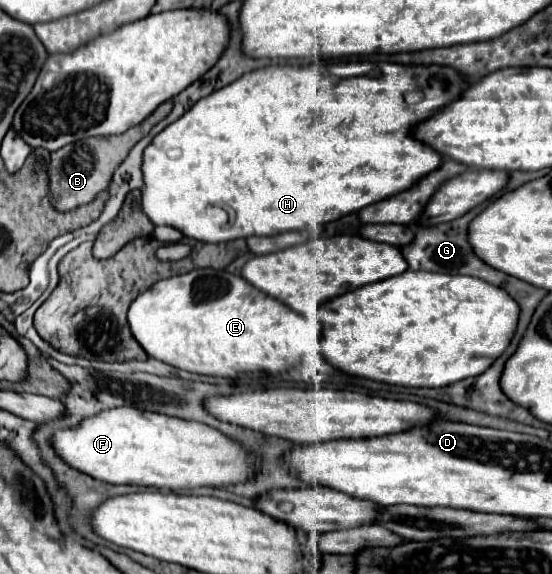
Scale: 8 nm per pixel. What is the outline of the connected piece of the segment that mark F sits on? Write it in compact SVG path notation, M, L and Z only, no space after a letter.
M130 406L86 416L78 426L66 432L54 432L50 436L50 446L70 468L108 484L184 490L244 482L254 472L248 452L222 432L206 424L144 412Z

